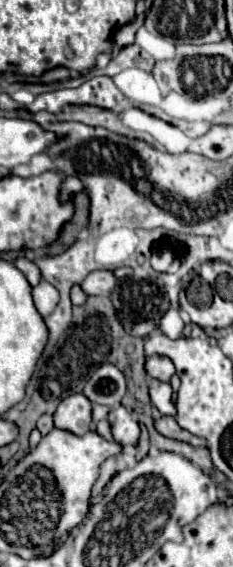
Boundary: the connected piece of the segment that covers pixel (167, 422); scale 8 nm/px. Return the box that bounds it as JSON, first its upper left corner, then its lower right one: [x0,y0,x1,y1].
[156,417,206,447]

